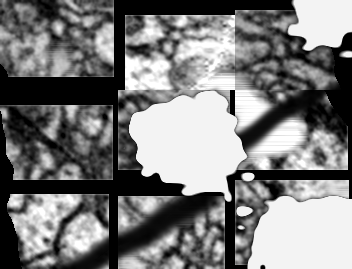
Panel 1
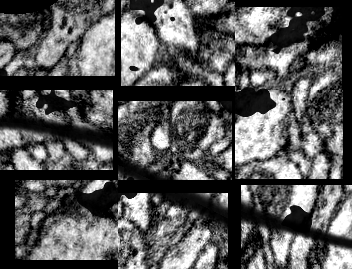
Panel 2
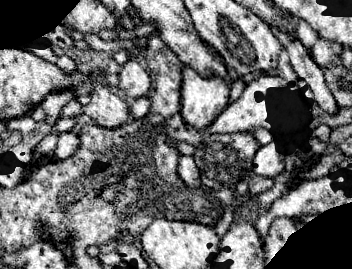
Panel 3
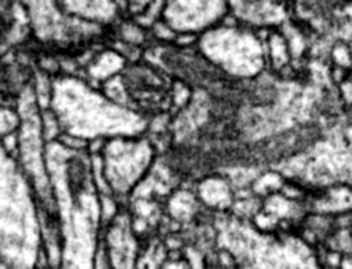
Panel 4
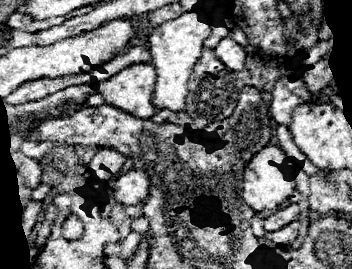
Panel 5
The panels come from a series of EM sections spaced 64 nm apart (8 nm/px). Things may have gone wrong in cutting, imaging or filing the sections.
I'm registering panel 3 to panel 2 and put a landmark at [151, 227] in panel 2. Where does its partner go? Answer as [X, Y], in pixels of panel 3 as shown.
[99, 65]

